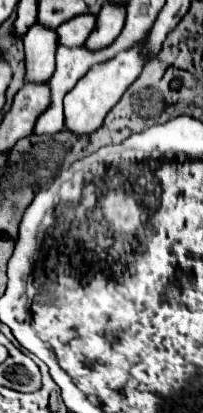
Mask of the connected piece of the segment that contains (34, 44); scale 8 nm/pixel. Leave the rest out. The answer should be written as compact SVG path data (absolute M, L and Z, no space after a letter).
M33 24L23 36L25 60L27 60L27 82L49 82L55 70L55 50L59 46L57 32L47 32Z

